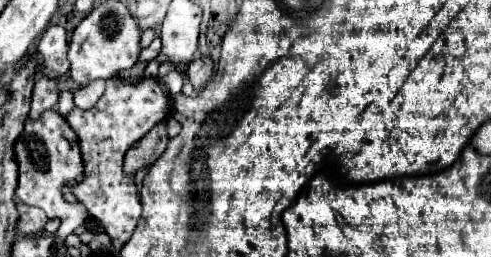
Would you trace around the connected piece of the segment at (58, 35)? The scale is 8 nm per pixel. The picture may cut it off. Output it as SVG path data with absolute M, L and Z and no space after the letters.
M52 24L38 40L38 52L42 56L44 74L48 78L60 78L70 70L70 60L66 56L68 52L68 40L66 30L62 26Z

